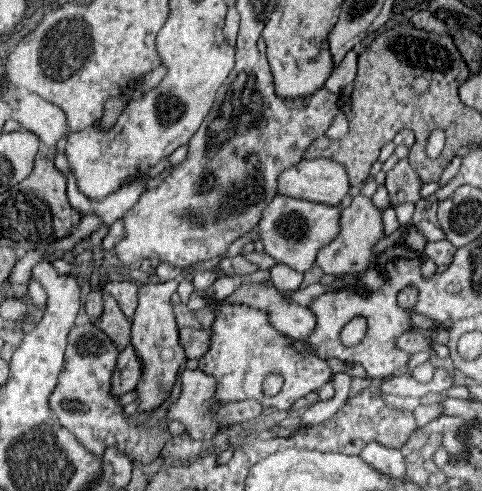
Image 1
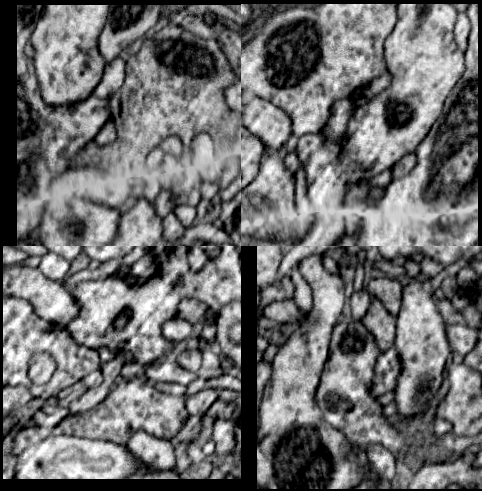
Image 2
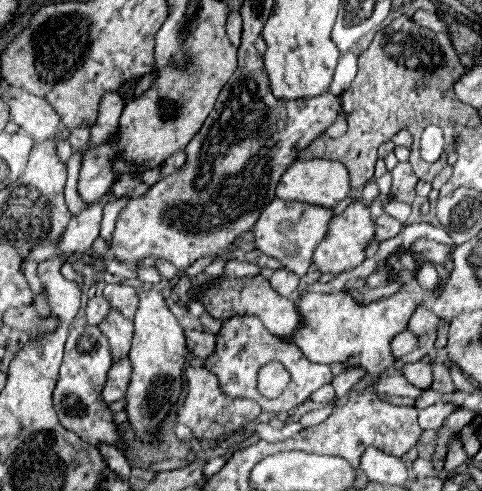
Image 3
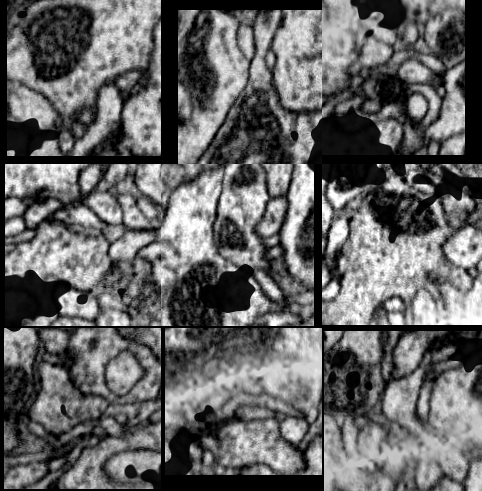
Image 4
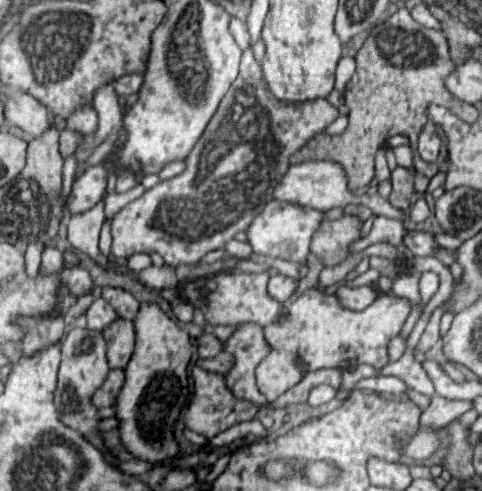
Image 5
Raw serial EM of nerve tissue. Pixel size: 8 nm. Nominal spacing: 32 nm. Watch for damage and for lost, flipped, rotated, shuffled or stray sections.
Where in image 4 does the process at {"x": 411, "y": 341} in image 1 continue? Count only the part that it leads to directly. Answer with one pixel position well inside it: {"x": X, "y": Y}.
{"x": 92, "y": 176}

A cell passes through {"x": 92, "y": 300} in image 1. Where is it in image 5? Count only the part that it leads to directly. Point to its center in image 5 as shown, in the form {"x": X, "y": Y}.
{"x": 100, "y": 315}

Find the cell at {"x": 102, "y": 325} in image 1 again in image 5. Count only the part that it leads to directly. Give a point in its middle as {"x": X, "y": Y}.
{"x": 121, "y": 336}

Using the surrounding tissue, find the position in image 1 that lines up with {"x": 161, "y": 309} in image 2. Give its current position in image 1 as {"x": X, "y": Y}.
{"x": 392, "y": 323}

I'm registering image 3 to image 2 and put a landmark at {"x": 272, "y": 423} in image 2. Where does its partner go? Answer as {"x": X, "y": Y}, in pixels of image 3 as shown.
{"x": 8, "y": 427}

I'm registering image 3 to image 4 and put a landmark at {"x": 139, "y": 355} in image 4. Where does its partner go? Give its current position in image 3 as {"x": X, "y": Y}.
{"x": 290, "y": 360}

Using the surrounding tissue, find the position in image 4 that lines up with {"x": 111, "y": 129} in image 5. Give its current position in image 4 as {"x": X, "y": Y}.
{"x": 111, "y": 123}

